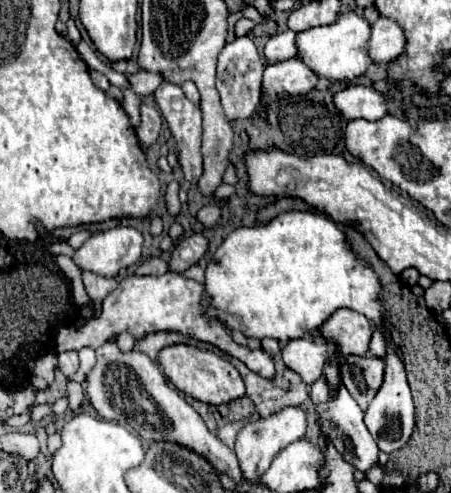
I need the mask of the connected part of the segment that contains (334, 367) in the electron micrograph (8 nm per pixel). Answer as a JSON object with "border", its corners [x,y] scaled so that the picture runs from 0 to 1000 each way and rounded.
{"border":[[[721,738],[716,742],[716,767],[729,779],[729,795],[734,803],[743,803],[747,787],[756,783],[756,763],[752,763],[752,738]]]}

